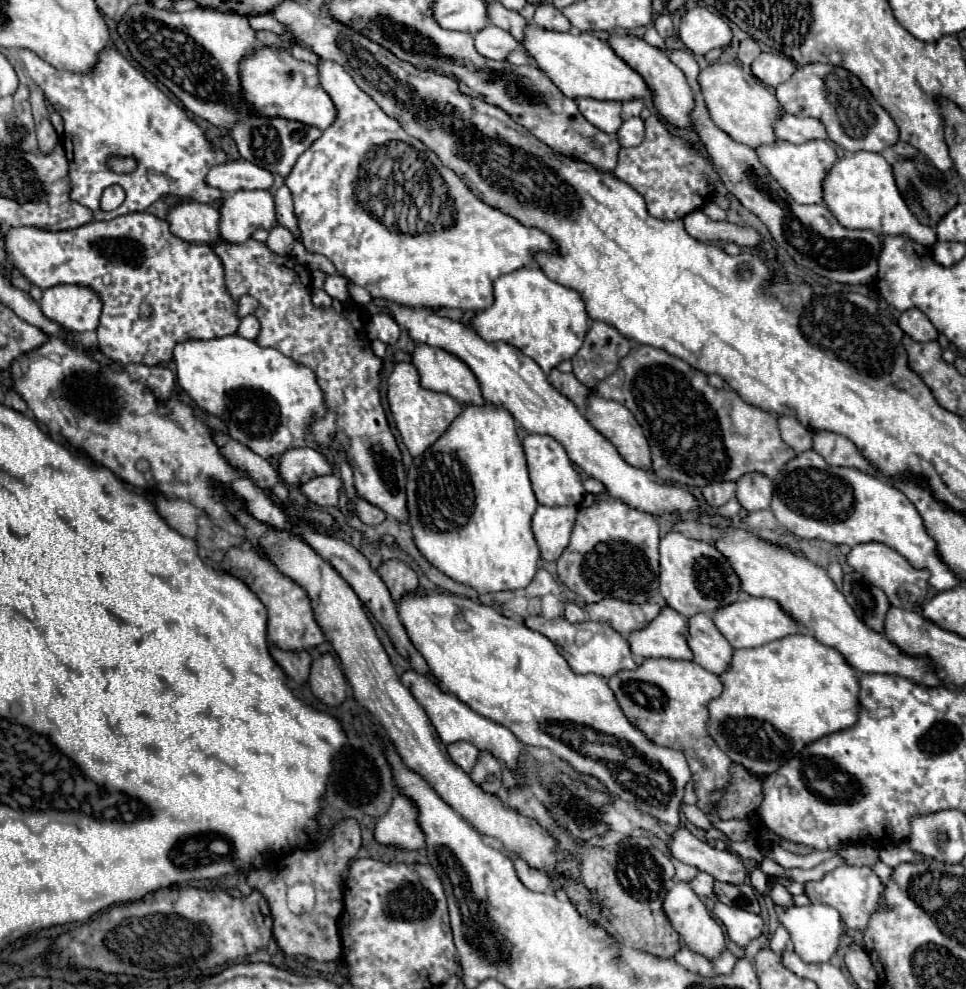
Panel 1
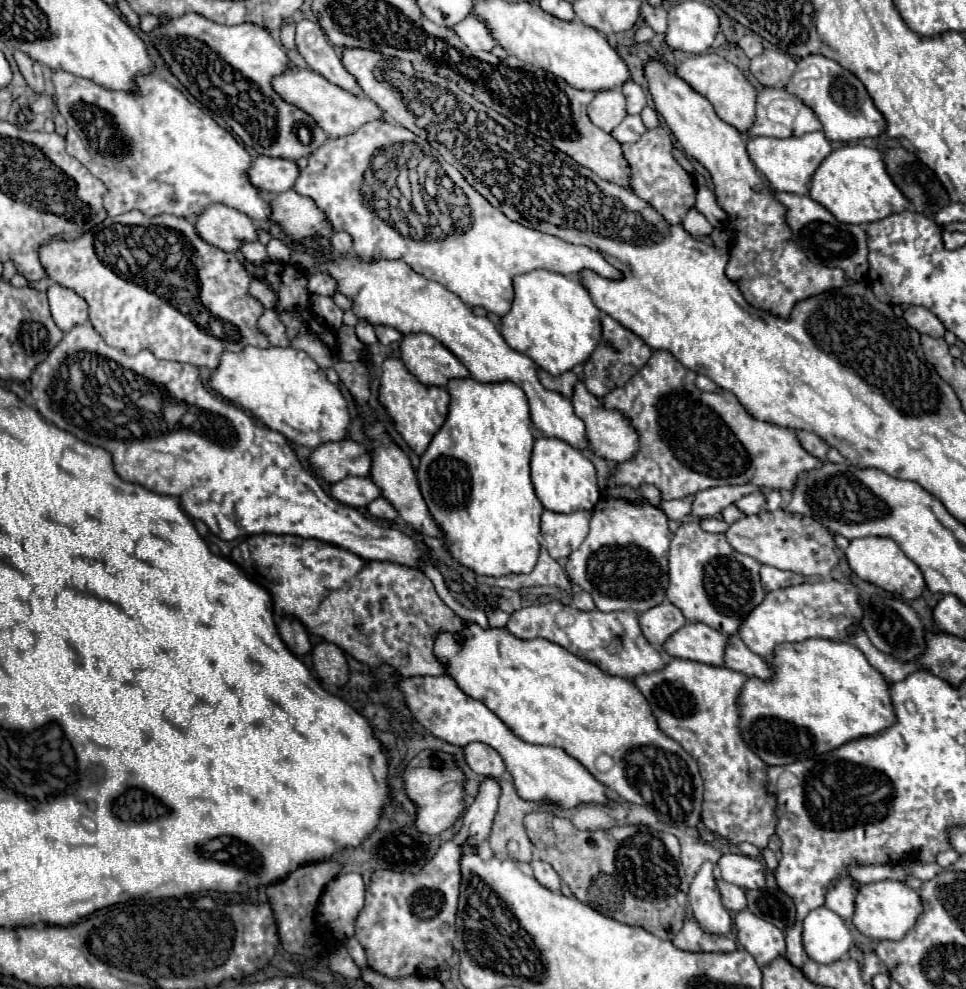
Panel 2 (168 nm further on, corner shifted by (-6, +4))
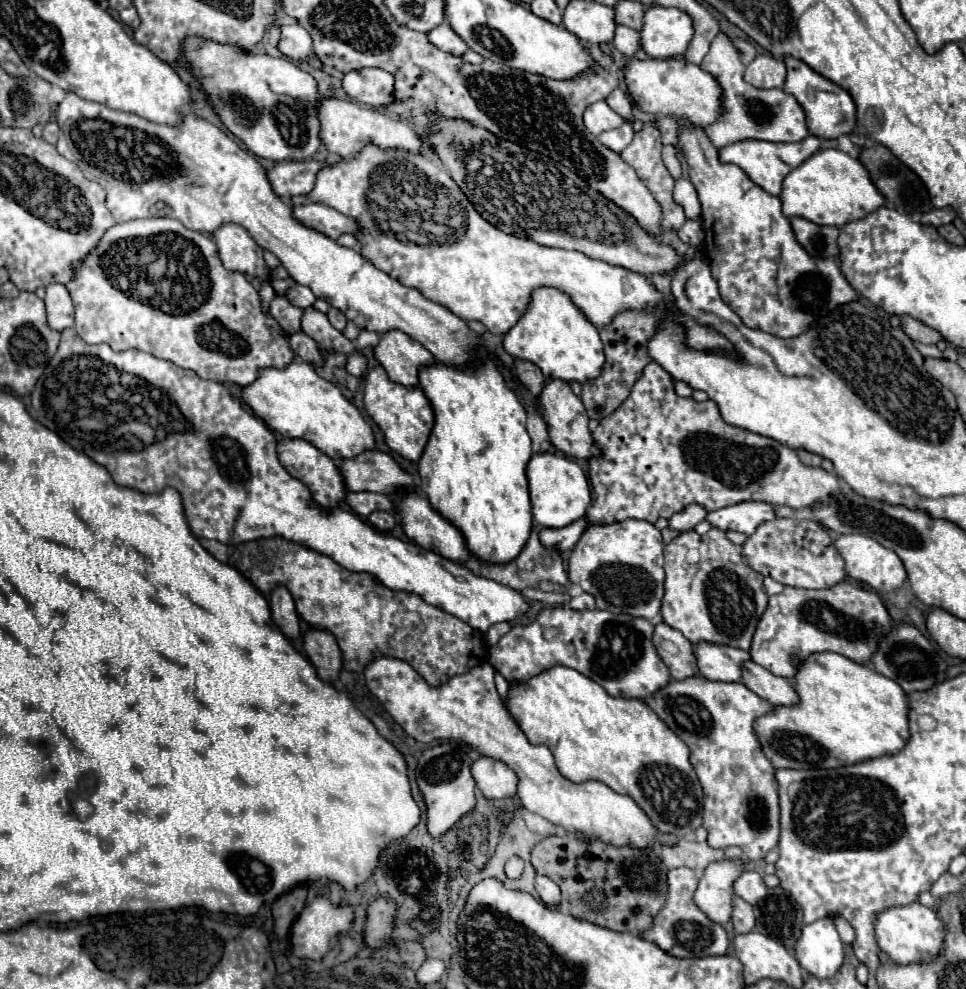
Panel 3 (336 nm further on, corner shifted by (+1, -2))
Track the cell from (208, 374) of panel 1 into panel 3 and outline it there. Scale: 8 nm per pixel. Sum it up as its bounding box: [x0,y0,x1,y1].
[242,360,374,460]

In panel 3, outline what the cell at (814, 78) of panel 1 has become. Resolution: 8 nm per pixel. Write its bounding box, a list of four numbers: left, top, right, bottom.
[784,56,856,138]

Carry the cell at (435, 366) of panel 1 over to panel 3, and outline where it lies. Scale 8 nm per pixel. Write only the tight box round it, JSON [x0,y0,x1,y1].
[374,330,434,386]

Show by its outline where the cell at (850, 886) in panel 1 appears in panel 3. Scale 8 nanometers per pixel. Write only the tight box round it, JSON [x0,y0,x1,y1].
[876,902,944,964]

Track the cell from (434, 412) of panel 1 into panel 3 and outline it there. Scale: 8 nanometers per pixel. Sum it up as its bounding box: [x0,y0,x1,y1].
[364,366,434,462]

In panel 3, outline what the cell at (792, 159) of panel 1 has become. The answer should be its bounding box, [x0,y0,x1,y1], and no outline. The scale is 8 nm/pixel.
[718,136,820,196]

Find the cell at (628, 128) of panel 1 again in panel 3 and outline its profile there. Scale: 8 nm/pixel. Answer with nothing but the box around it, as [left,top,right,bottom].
[598,122,634,152]

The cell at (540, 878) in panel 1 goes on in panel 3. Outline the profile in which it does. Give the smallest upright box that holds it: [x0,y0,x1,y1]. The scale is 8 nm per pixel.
[536,876,560,906]

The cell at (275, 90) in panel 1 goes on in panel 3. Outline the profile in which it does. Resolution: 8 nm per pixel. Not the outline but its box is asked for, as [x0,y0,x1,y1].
[320,98,432,160]

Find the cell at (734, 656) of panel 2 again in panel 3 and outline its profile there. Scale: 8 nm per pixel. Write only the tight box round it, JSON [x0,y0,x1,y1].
[742,662,798,706]

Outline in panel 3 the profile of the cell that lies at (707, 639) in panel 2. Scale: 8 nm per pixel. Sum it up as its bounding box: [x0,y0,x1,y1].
[694,642,750,682]

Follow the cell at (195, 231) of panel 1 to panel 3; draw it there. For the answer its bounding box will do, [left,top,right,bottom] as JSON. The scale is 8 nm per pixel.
[214,224,296,294]

